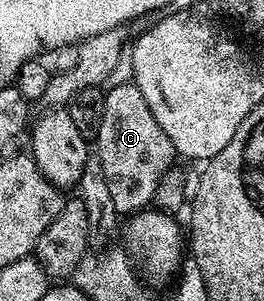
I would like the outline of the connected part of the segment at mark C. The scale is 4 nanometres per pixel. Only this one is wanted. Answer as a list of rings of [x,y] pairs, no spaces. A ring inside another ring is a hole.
[[[133,81],[119,86],[111,86],[106,90],[104,100],[104,120],[100,120],[100,132],[96,139],[96,157],[104,168],[104,181],[108,183],[108,196],[112,196],[112,204],[119,215],[129,216],[147,209],[154,201],[156,184],[175,165],[176,155],[172,148],[172,140],[164,136],[164,128],[156,124],[156,116],[152,116],[152,108],[144,100],[140,88],[136,88]]]

